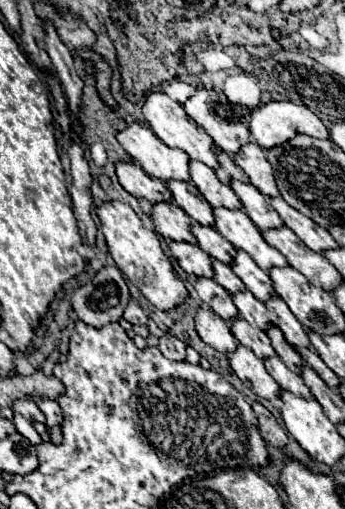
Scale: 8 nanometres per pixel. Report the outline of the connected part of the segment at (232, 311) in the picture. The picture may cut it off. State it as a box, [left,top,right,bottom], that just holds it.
[194,277,238,321]

